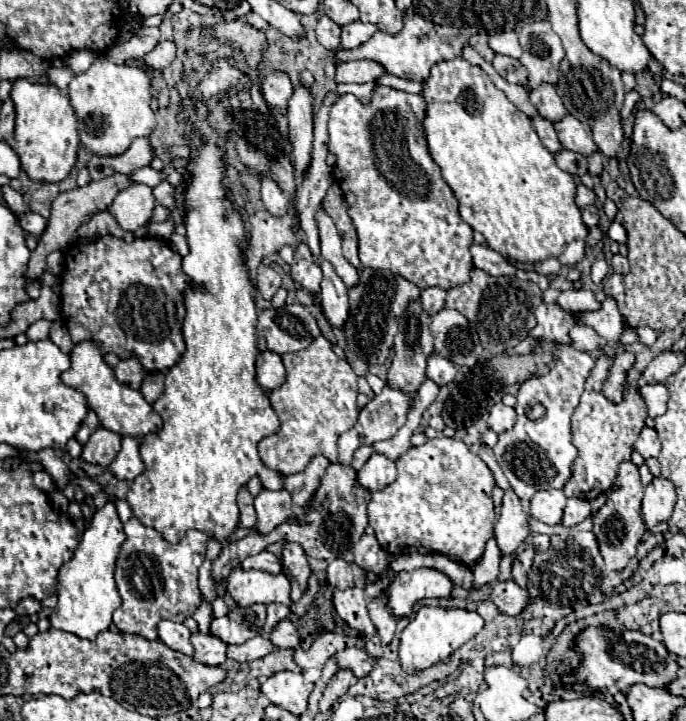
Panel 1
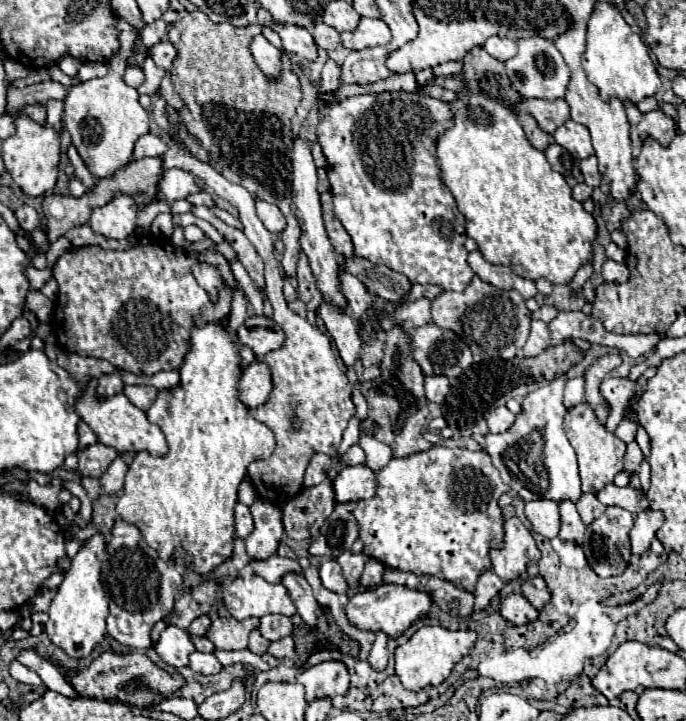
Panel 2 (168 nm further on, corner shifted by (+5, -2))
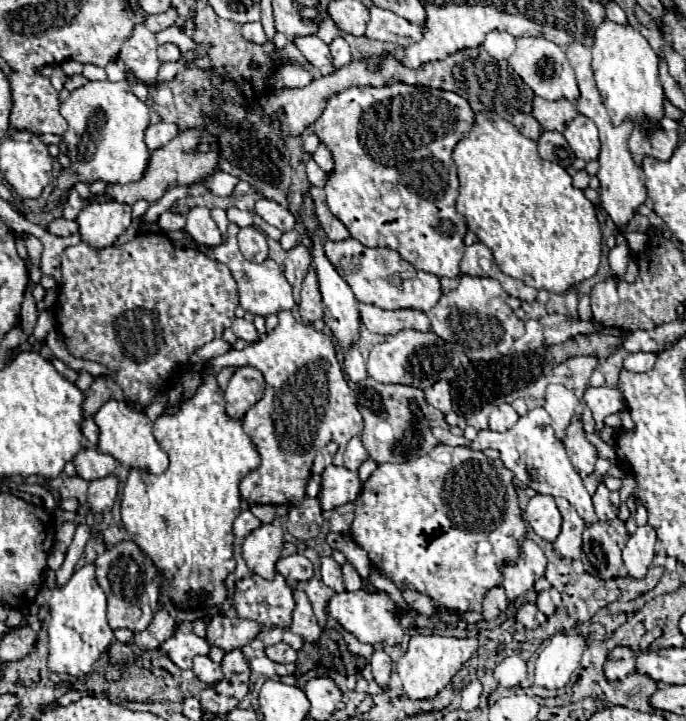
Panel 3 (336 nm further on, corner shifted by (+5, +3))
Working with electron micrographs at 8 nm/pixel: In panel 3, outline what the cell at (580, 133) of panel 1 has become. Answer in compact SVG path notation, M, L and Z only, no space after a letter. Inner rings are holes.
M578 114L578 116L568 124L564 136L566 136L570 148L574 150L576 158L582 158L582 160L586 160L586 162L598 158L598 154L600 154L598 128L596 128L596 124L594 124L590 118Z

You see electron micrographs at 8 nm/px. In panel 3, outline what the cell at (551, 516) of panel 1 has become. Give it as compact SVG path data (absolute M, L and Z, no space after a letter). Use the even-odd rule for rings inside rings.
M536 494L534 498L530 498L524 516L526 516L528 524L532 526L532 530L542 540L554 542L558 538L562 516L560 516L560 510L556 508L556 502L552 496Z

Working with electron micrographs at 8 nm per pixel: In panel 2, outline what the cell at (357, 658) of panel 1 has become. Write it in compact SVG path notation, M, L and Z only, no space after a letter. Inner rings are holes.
M342 661L318 663L296 677L306 687L306 699L344 695L350 687L350 669Z

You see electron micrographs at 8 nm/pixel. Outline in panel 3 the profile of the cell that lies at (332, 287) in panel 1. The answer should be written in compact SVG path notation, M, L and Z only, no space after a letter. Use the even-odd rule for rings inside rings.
M352 346L352 348L346 352L344 372L346 372L348 378L350 378L352 382L356 382L356 384L366 378L366 364L364 364L364 358L362 358L358 346Z

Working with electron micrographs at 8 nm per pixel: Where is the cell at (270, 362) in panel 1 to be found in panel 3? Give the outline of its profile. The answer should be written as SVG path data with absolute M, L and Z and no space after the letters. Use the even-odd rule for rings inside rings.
M252 366L236 368L234 376L228 382L228 388L224 390L226 414L234 420L240 420L262 398L264 388L266 388L264 376L256 368Z

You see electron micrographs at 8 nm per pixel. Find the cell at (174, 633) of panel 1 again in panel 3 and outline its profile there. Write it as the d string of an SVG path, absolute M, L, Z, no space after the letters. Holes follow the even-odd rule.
M176 630L170 640L166 640L162 646L166 650L168 658L178 666L178 668L192 668L194 656L208 656L210 646L206 644L204 638L198 638L192 630Z

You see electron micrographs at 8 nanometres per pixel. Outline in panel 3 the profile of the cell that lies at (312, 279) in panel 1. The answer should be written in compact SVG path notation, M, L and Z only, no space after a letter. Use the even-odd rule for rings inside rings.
M310 268L310 272L304 278L304 286L302 286L302 302L298 306L302 322L304 324L314 324L318 320L322 320L324 308L322 308L322 298L320 298L320 286L318 286L318 276L314 272L314 268Z

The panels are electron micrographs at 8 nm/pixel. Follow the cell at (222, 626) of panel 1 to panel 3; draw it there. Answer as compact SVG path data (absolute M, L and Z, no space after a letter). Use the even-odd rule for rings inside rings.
M216 616L208 624L206 642L210 646L222 648L224 652L232 652L236 648L250 644L258 636L258 632L260 632L260 624L254 620Z

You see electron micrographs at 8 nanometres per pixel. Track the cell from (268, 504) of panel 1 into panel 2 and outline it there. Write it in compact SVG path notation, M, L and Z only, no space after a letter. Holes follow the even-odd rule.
M256 499L250 505L250 513L254 517L254 531L246 537L246 551L252 559L266 559L266 557L276 553L278 543L280 543L282 533L284 533L284 529L282 529L282 505L274 505L268 499Z

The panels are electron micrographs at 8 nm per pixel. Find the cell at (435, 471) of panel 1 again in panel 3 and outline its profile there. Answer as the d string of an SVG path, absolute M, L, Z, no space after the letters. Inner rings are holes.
M438 444L436 448L432 448L426 456L402 462L402 464L382 464L374 470L374 474L370 476L370 480L364 484L364 490L360 494L360 498L354 502L356 510L354 510L354 522L350 528L350 536L352 540L364 548L368 552L370 564L382 572L382 576L386 576L388 580L392 580L396 584L396 588L400 592L404 592L408 586L428 598L434 600L434 606L438 608L434 614L430 614L430 618L434 622L458 622L462 618L464 612L472 610L472 612L482 612L482 600L484 594L496 586L502 586L502 572L500 572L500 564L516 564L518 556L520 556L520 546L526 538L526 524L522 520L522 510L518 506L518 494L516 488L512 484L514 474L502 464L502 460L490 460L486 458L482 452L472 452L470 448L464 446L446 446L446 444Z

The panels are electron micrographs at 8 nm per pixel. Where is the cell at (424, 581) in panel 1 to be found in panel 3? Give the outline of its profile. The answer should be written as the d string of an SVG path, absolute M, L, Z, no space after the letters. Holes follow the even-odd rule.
M340 592L334 594L328 604L326 604L326 612L330 618L334 618L344 630L348 630L352 636L356 636L360 642L372 644L372 646L396 646L402 642L404 632L414 624L416 612L410 610L406 614L398 614L396 604L390 600L388 594L384 592Z

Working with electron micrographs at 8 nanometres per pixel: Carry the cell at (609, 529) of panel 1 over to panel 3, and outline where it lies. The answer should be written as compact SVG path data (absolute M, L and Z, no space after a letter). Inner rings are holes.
M616 518L612 522L596 522L584 530L584 568L588 574L610 580L620 576L622 550L626 546L626 526Z

